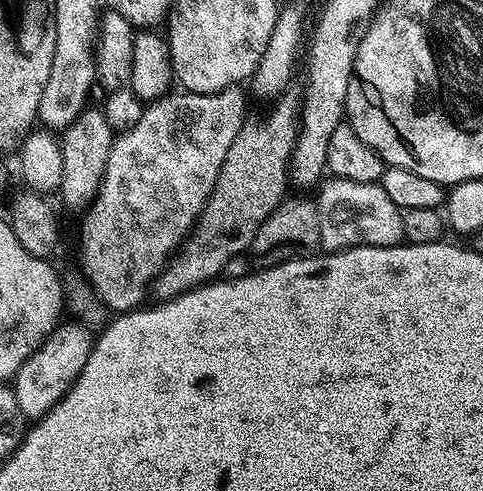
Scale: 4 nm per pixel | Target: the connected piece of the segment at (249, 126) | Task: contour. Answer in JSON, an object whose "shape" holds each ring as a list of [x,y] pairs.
{"shape":[[[287,104],[277,105],[268,116],[263,116],[260,120],[254,118],[244,120],[237,138],[233,140],[233,146],[229,148],[229,154],[225,156],[211,199],[203,208],[203,213],[199,216],[189,239],[182,245],[177,257],[170,261],[161,276],[161,285],[163,284],[168,297],[174,298],[199,287],[200,284],[214,281],[222,273],[225,262],[229,262],[229,258],[242,256],[250,249],[253,238],[257,230],[261,230],[265,218],[269,218],[269,214],[273,214],[273,210],[288,195],[287,168],[289,172],[293,164],[295,145],[299,141],[300,129],[300,113],[296,110],[294,112]]]}

